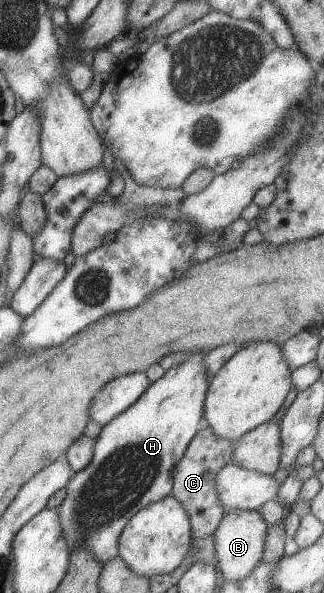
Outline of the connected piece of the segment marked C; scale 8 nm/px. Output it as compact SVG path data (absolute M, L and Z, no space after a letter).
M202 418L202 423L199 428L199 432L192 438L192 441L188 444L185 449L182 458L176 464L173 473L173 488L171 491L171 496L175 497L181 502L181 506L185 509L186 515L189 519L189 528L191 535L194 539L202 539L203 537L208 537L213 535L220 523L220 520L224 517L226 513L224 508L221 507L221 503L217 498L217 493L215 490L215 479L216 474L225 466L231 463L233 456L233 443L220 439L213 436L211 429L204 423L204 418Z

